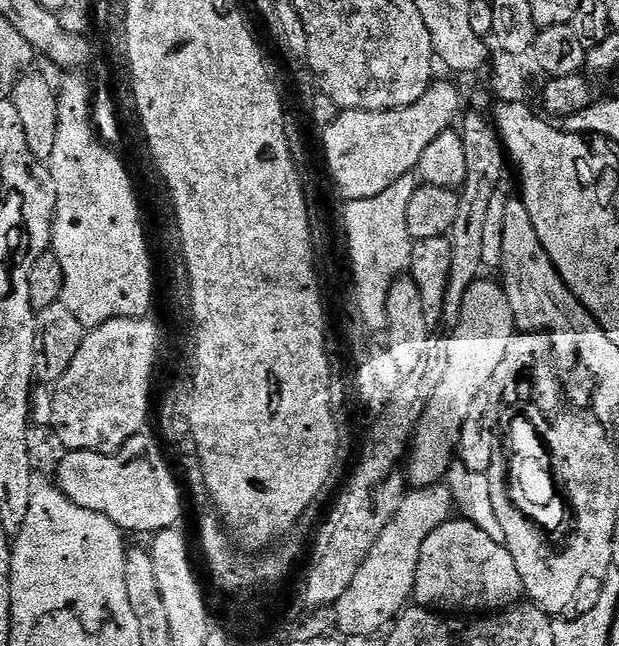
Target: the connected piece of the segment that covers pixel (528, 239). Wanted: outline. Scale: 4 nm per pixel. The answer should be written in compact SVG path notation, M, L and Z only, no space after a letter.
M515 198L504 207L504 229L502 230L502 250L499 253L501 266L499 271L504 274L502 287L504 290L504 299L508 308L512 311L512 316L520 316L517 324L524 324L524 328L540 328L540 308L554 308L558 304L564 304L570 300L569 293L566 291L560 276L557 275L552 261L544 253L544 248L538 242L536 231L534 230L528 211L524 209L521 199Z

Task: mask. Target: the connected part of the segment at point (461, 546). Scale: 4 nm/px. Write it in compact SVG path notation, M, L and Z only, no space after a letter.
M460 518L436 528L422 542L415 603L437 614L499 614L521 603L526 585L520 567L503 543L491 539L489 533Z

